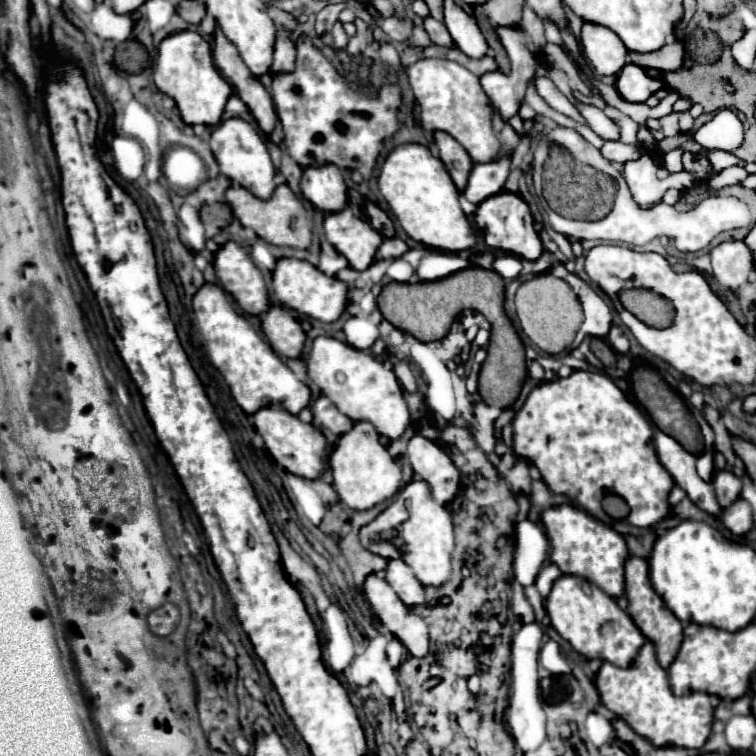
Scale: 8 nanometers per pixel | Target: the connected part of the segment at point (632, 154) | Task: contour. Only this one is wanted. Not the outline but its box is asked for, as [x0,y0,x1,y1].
[602,141,642,161]

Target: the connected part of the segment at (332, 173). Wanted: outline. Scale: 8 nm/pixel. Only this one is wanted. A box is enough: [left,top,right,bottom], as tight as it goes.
[300,163,346,213]

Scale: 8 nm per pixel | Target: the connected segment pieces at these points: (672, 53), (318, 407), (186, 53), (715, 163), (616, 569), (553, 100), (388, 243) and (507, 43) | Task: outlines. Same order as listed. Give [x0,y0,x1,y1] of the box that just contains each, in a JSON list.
[[628,41,684,71],[312,395,354,435],[154,31,232,125],[704,149,744,175],[542,505,628,597],[532,77,584,123],[376,237,408,259],[480,27,538,119]]

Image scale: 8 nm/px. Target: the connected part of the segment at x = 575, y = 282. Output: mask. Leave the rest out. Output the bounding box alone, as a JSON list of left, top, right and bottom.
[550,265,612,347]

